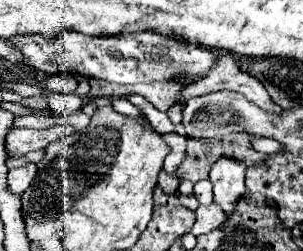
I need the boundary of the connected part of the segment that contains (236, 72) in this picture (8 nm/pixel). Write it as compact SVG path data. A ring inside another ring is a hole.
M221 55L215 61L215 69L211 69L211 73L207 73L203 79L199 81L191 81L189 85L185 85L183 89L183 97L195 97L195 95L205 95L211 91L219 91L219 89L233 89L243 93L247 99L251 99L257 107L261 107L263 111L269 113L281 113L281 107L269 99L269 93L265 91L263 83L257 81L255 77L247 75L237 61L233 59L233 55Z

